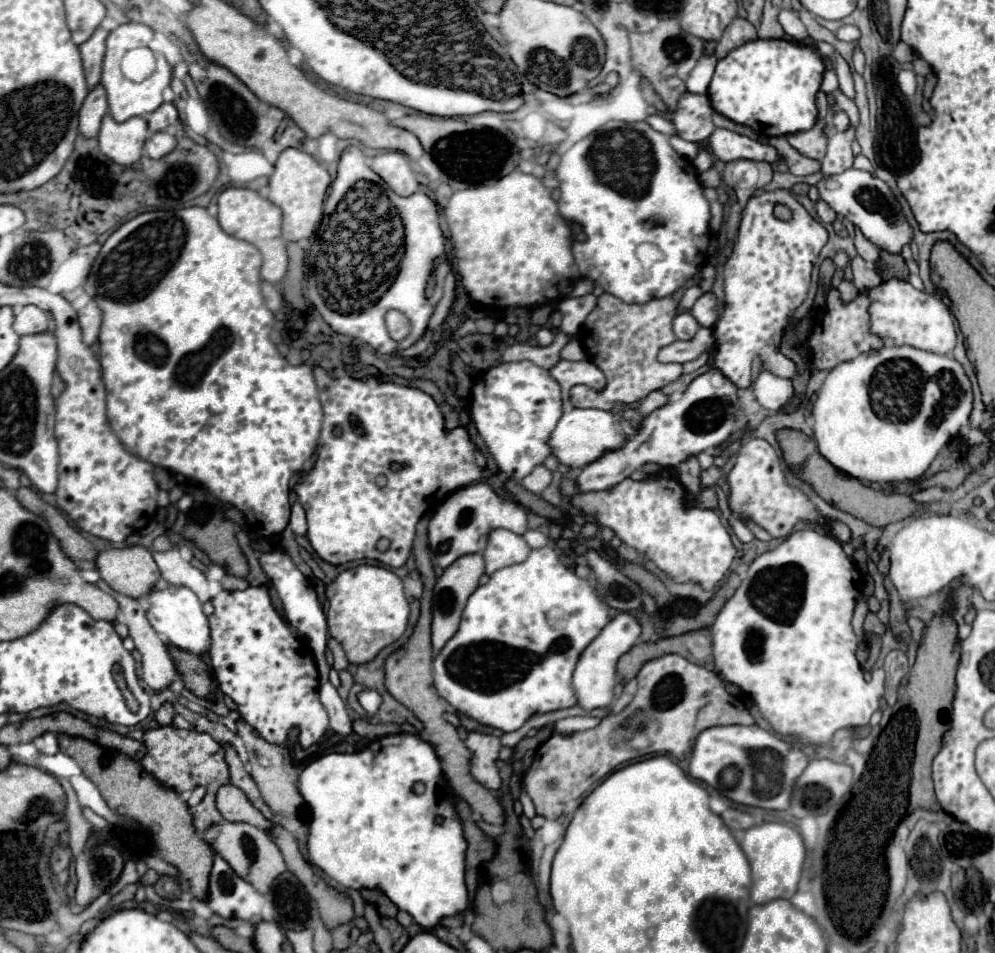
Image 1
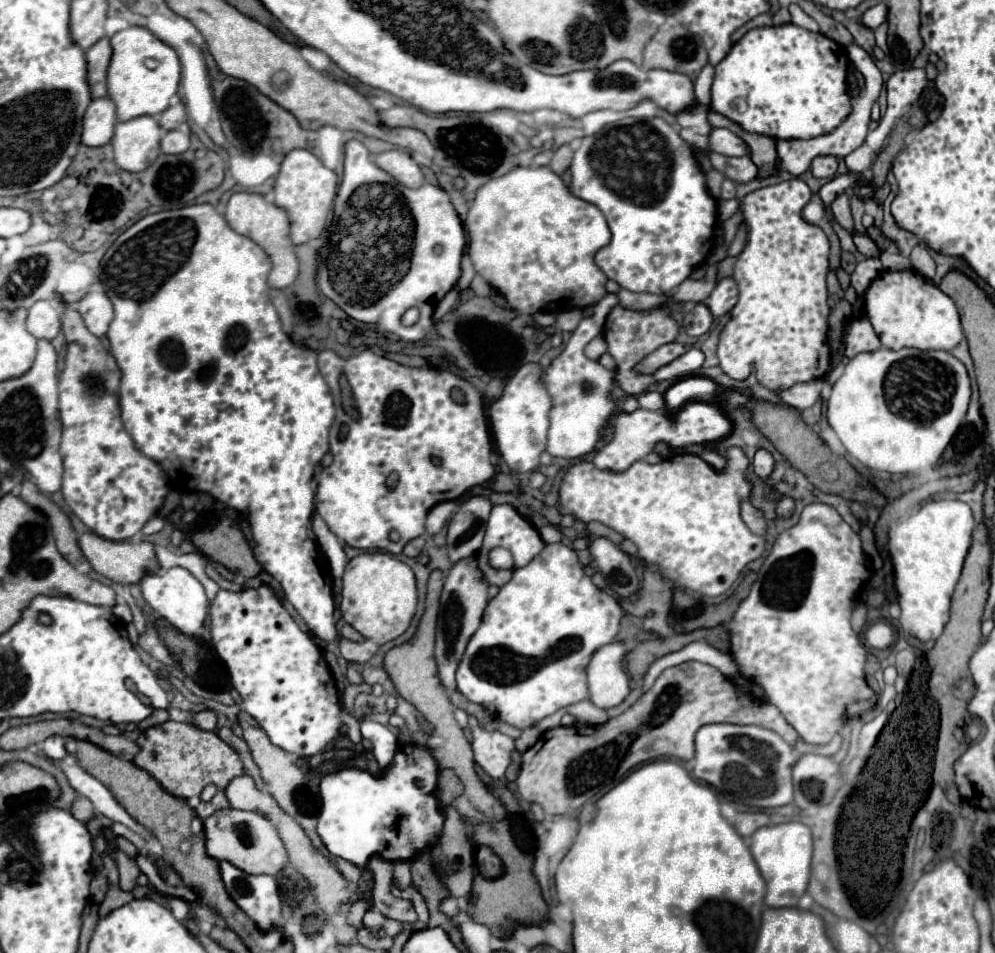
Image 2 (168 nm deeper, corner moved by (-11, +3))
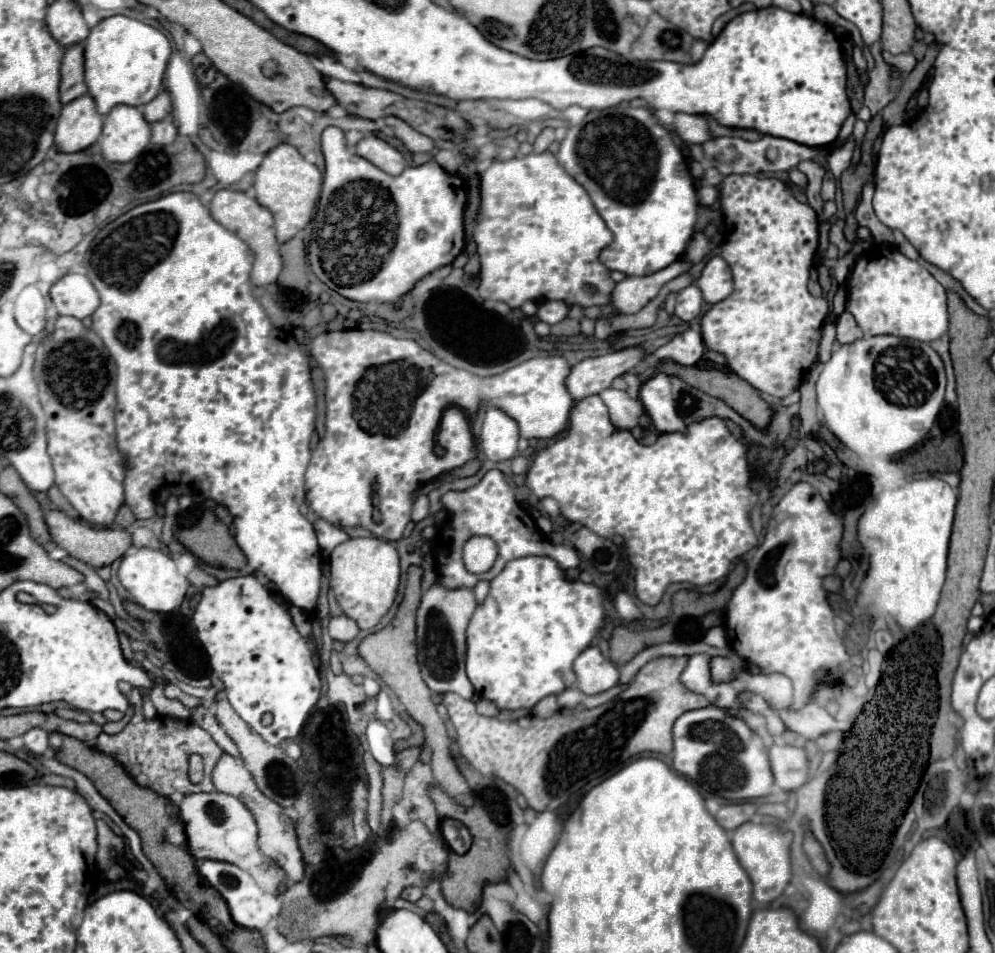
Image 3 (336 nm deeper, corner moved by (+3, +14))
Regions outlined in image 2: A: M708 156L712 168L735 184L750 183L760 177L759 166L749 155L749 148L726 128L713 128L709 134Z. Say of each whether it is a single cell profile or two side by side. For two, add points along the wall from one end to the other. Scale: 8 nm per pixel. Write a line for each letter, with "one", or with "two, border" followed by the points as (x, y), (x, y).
A: two, border (709, 151), (720, 152), (728, 156), (748, 155)

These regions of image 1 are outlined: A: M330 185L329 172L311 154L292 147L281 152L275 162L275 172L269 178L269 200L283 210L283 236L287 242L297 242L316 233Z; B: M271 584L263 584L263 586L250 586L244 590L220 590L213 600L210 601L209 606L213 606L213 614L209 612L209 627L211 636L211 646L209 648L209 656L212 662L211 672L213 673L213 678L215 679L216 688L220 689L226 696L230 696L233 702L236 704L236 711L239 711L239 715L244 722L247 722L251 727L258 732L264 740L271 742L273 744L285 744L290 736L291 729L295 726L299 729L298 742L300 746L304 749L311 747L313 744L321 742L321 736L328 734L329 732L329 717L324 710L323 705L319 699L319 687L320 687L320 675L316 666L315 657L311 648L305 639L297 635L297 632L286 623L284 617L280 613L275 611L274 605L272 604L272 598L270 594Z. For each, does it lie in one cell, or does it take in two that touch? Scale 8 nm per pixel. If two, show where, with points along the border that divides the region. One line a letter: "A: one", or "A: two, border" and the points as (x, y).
A: one
B: one

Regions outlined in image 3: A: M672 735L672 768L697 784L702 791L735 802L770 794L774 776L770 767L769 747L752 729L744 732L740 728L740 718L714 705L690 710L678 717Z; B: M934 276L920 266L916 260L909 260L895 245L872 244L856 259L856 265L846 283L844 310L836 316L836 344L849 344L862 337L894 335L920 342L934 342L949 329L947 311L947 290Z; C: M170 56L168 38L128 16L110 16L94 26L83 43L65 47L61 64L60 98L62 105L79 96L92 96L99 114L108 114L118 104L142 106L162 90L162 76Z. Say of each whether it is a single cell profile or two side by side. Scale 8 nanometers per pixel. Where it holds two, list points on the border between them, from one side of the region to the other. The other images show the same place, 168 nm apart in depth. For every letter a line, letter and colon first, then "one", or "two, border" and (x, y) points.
A: one
B: two, border (844, 310), (847, 309), (853, 315), (854, 321), (865, 336)
C: two, border (83, 43), (84, 81), (88, 92)

